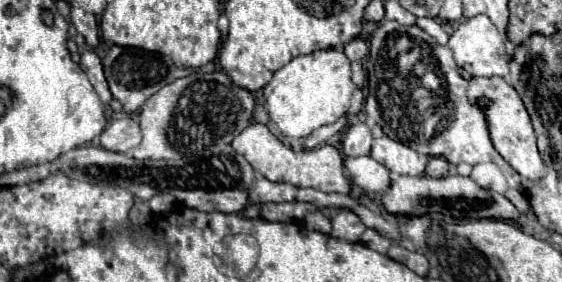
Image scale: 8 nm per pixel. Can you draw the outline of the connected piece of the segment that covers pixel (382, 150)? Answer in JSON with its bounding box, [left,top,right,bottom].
[370,136,428,176]

